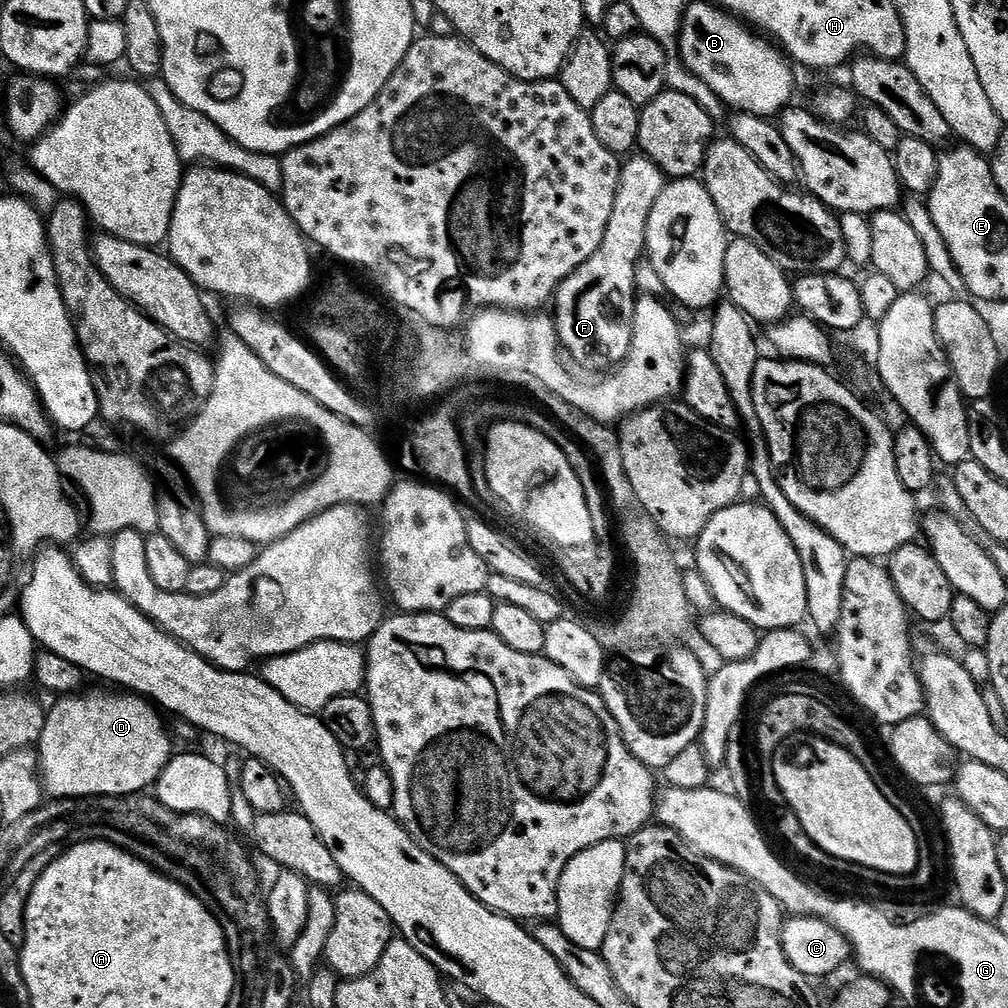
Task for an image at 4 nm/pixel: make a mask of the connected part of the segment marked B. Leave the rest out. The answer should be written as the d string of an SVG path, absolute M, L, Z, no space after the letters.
M689 3L685 7L680 20L679 48L680 63L702 78L702 82L718 94L720 103L729 109L772 118L789 107L793 65L767 39L761 38L724 9L717 8L715 3Z

